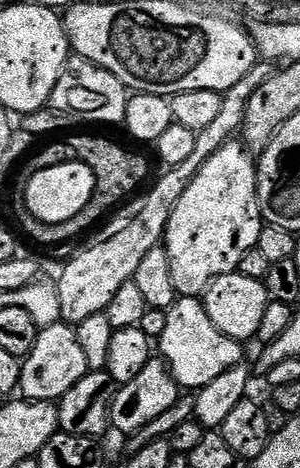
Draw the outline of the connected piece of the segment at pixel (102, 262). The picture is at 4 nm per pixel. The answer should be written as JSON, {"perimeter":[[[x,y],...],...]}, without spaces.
{"perimeter":[[[259,61],[250,69],[247,77],[242,77],[236,85],[231,85],[231,89],[223,92],[223,106],[213,118],[212,123],[207,124],[207,129],[197,132],[195,150],[184,159],[183,165],[175,165],[164,172],[166,175],[150,189],[149,196],[142,201],[141,212],[126,227],[111,232],[102,243],[79,252],[62,269],[61,280],[56,280],[55,286],[59,293],[59,309],[64,322],[76,325],[87,321],[87,317],[102,314],[107,309],[107,305],[111,305],[111,297],[115,297],[115,293],[119,293],[123,285],[133,282],[133,274],[135,269],[139,269],[143,257],[147,257],[151,249],[162,246],[171,213],[175,205],[179,205],[179,197],[183,197],[195,173],[199,173],[199,169],[207,165],[207,161],[215,153],[219,153],[219,149],[223,149],[223,145],[230,142],[240,132],[251,95],[278,69],[276,62]]]}

